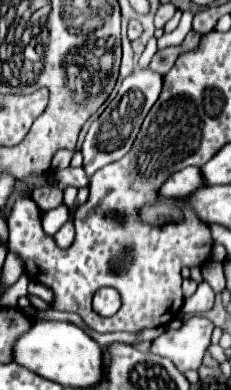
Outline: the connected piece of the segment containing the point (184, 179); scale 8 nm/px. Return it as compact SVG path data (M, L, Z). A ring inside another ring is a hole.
M183 168L181 172L175 172L165 180L165 186L159 188L159 194L163 196L187 196L195 192L199 186L203 186L199 168Z

